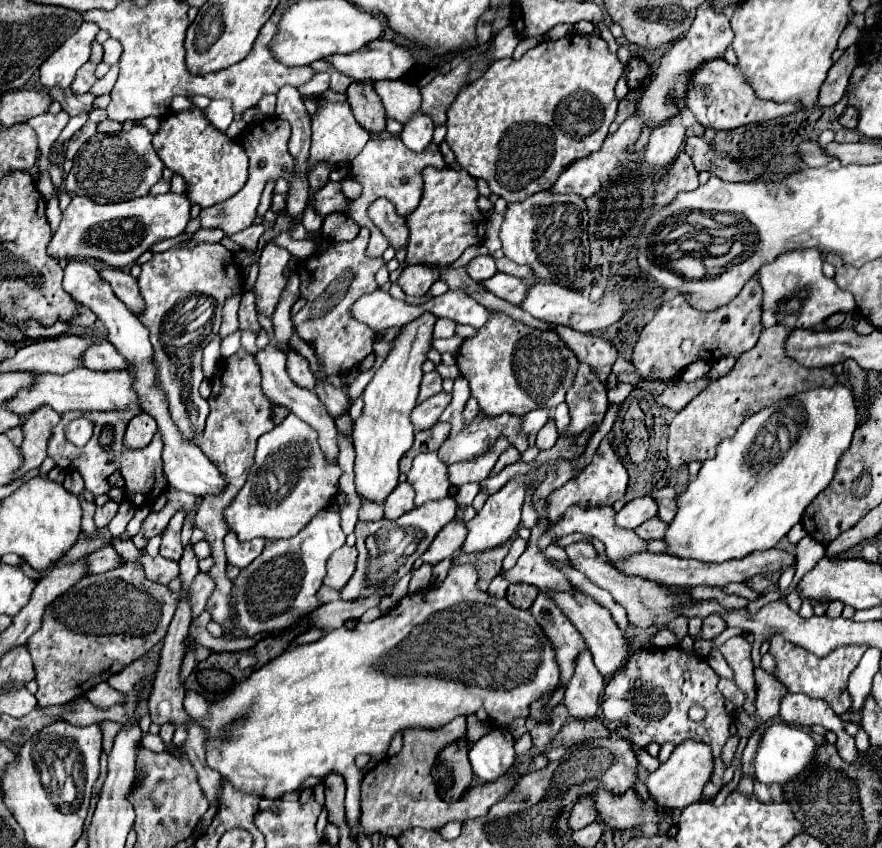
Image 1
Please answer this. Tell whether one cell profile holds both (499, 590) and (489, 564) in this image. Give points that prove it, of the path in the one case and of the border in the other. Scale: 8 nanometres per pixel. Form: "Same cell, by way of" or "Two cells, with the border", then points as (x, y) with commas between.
Two cells, with the border (487, 591), (489, 584), (491, 583), (491, 580), (493, 580), (493, 578), (497, 576), (497, 574), (501, 573)

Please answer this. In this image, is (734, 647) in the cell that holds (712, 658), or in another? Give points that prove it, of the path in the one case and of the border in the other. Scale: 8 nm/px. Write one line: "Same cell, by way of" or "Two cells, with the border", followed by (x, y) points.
Two cells, with the border (718, 650), (723, 654), (727, 664), (733, 669), (734, 681)

